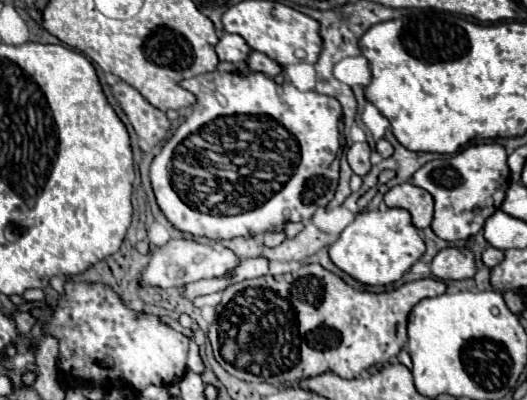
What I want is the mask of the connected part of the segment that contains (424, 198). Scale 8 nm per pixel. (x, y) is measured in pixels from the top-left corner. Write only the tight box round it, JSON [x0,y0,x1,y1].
[385,182,433,230]

